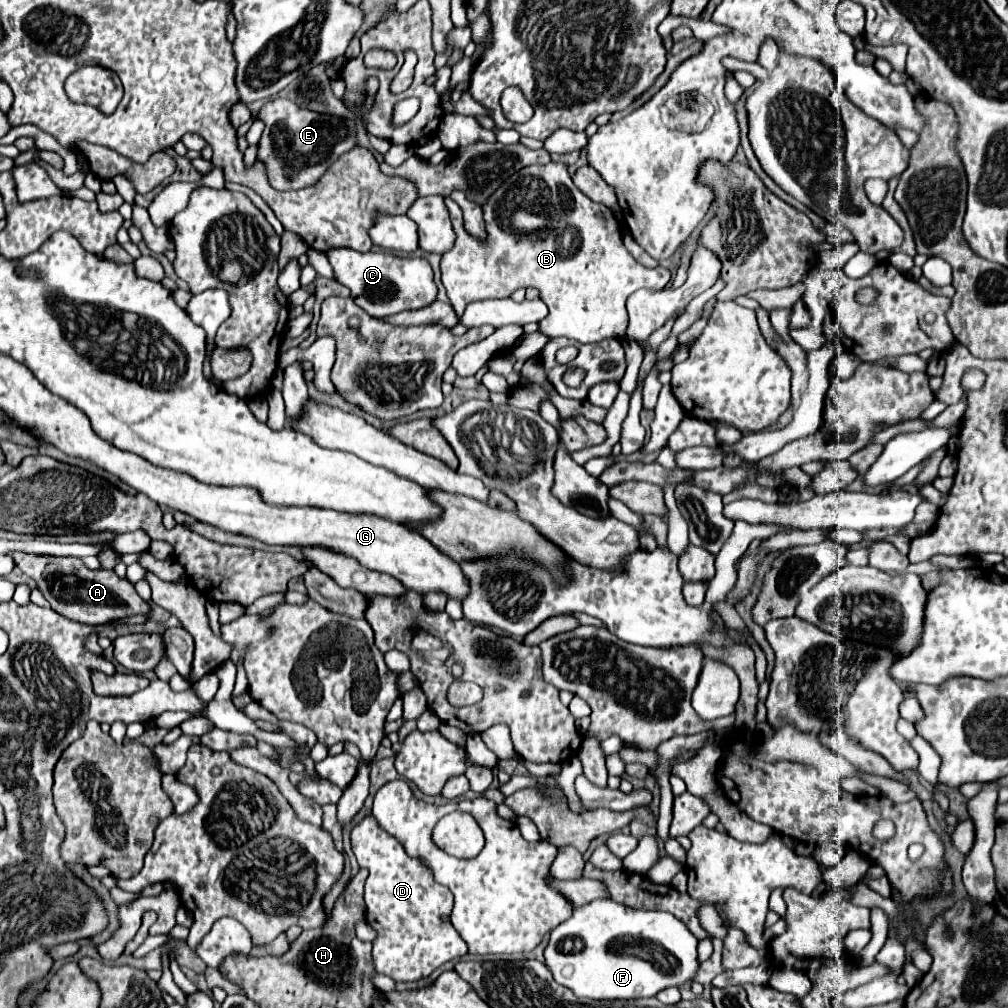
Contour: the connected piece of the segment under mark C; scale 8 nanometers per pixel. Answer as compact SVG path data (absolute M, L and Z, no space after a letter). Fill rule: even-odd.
M329 250L327 254L337 280L351 290L351 298L373 318L387 318L403 310L419 310L435 302L437 286L431 264L419 256L395 256L389 252L353 252ZM383 296L383 298L381 298Z

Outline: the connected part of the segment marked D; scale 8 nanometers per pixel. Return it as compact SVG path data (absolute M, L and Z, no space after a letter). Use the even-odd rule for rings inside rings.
M373 814L351 830L351 848L359 866L369 870L365 918L377 932L373 960L379 974L387 974L397 982L415 982L427 978L441 964L467 954L465 940L449 920L453 894L435 882L431 870L419 858L411 858L403 844L379 826Z

